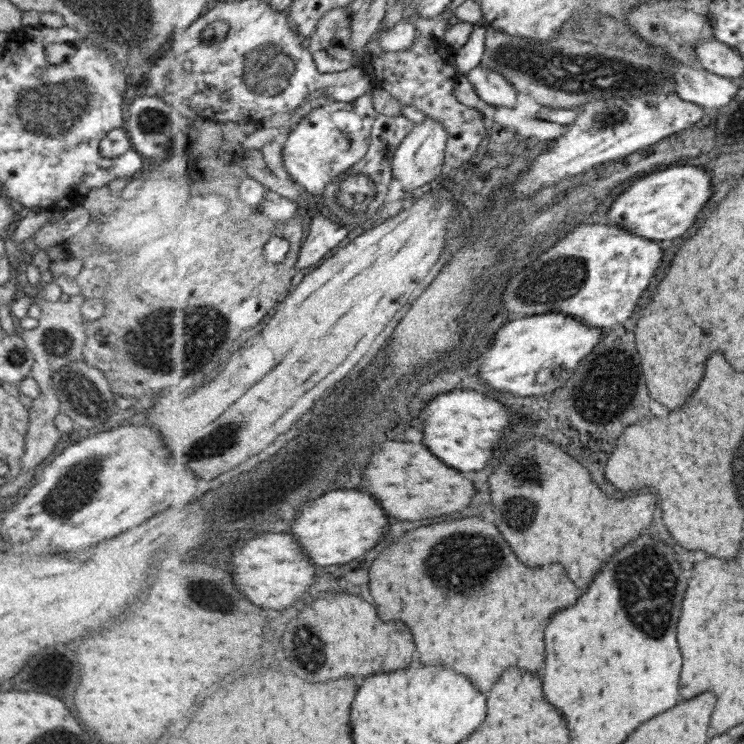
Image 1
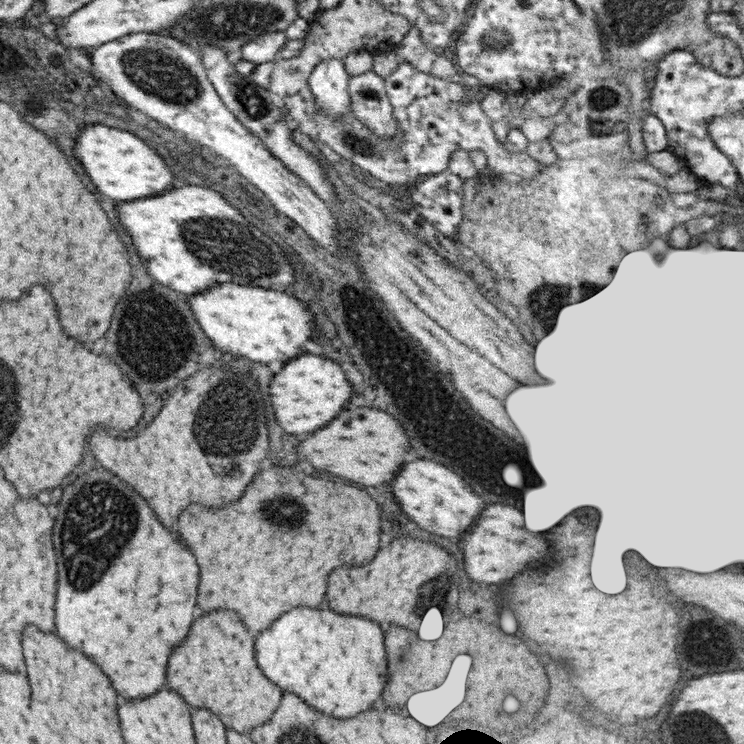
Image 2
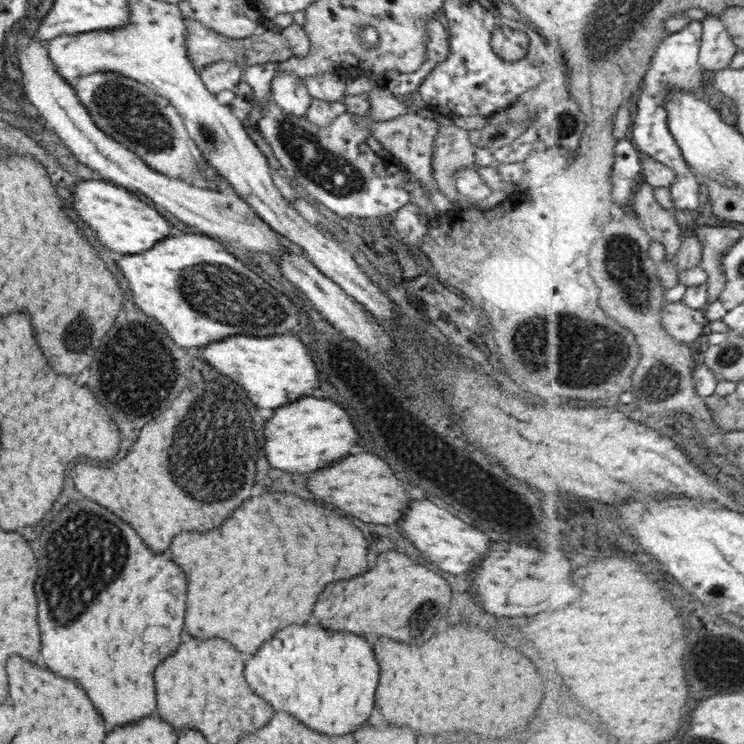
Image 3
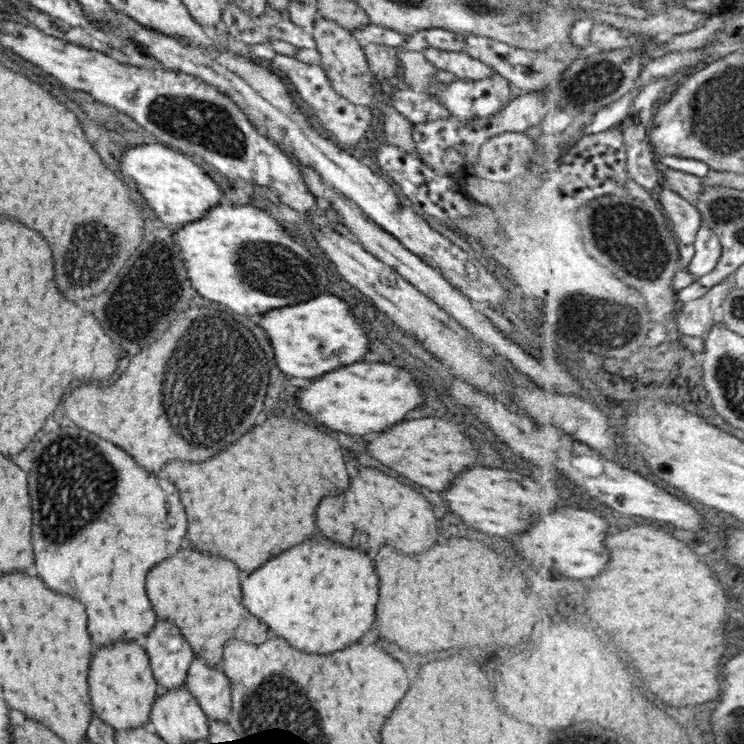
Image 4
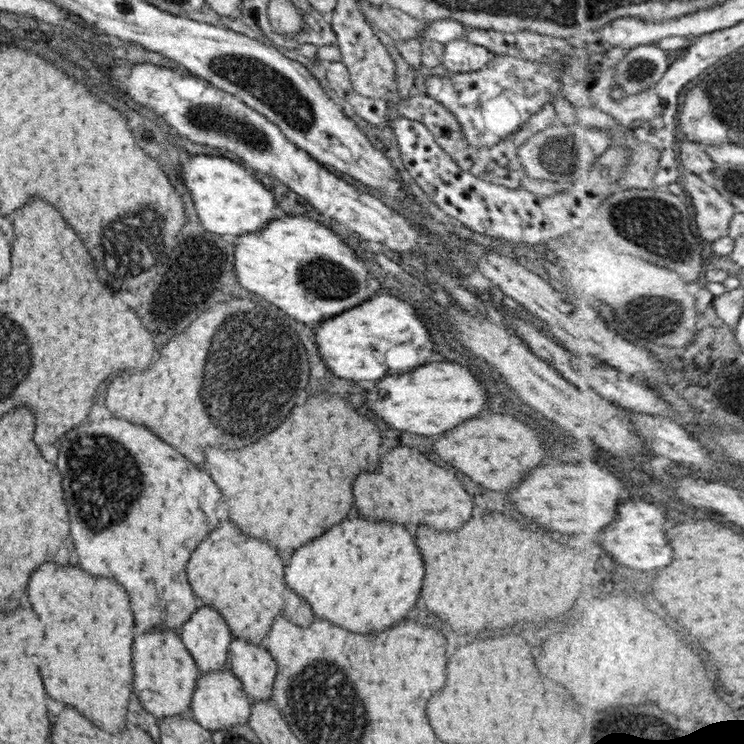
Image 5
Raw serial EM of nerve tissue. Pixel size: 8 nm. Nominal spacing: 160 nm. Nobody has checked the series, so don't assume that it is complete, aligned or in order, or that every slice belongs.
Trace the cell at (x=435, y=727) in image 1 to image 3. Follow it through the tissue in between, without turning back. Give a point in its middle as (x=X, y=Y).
(x=327, y=680)

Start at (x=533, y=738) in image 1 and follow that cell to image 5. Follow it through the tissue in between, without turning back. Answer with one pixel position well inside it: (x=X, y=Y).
(x=243, y=580)

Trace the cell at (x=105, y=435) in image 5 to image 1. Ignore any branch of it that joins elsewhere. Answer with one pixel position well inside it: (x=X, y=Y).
(x=613, y=660)

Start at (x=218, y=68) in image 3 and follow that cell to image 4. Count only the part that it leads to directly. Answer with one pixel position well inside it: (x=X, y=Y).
(x=203, y=3)

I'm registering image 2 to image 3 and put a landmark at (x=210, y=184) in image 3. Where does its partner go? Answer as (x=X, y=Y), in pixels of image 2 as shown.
(x=240, y=141)

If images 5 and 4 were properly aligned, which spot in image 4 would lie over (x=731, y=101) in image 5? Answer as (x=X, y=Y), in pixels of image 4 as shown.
(x=701, y=111)

